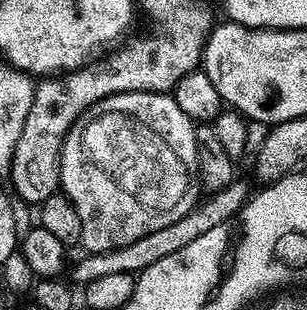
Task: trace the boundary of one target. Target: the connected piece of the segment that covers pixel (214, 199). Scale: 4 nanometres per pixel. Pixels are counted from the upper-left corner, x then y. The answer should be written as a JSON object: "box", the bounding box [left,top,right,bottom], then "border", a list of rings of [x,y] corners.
{"box":[71,180,250,284],"border":[[[241,180],[232,181],[228,187],[211,193],[201,204],[182,216],[182,220],[174,220],[167,228],[161,228],[158,232],[150,232],[150,236],[142,236],[142,240],[134,240],[134,244],[126,244],[126,248],[114,248],[106,252],[85,253],[85,258],[80,258],[71,267],[71,281],[76,284],[83,284],[90,280],[98,280],[102,276],[110,276],[114,272],[126,272],[127,274],[139,275],[140,271],[150,268],[157,260],[163,260],[165,256],[171,256],[173,252],[179,252],[186,248],[190,240],[198,240],[198,236],[208,234],[210,228],[218,228],[231,223],[239,215],[240,211],[247,207],[250,201],[248,186]]]}

